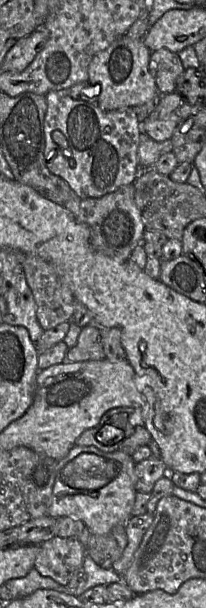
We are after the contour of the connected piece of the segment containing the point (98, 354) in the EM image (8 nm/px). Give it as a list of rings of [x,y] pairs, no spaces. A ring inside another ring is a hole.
[[[92,323],[81,329],[77,344],[69,348],[66,353],[65,362],[94,361],[104,358],[100,330],[96,324]]]

